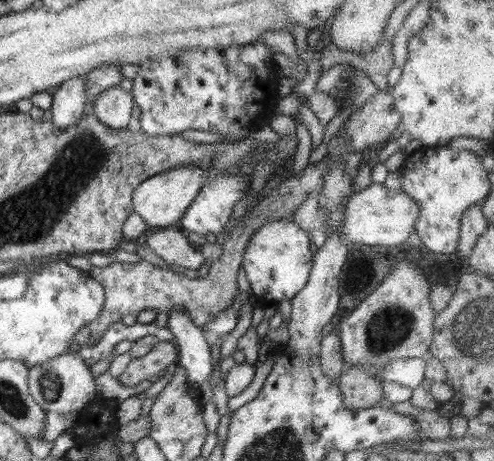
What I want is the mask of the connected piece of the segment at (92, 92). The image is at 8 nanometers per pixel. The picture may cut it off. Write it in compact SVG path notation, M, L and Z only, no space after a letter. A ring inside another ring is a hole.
M121 64L100 65L84 75L87 97L86 111L82 117L93 114L94 103L99 93L110 87L120 85L123 79L121 67Z

